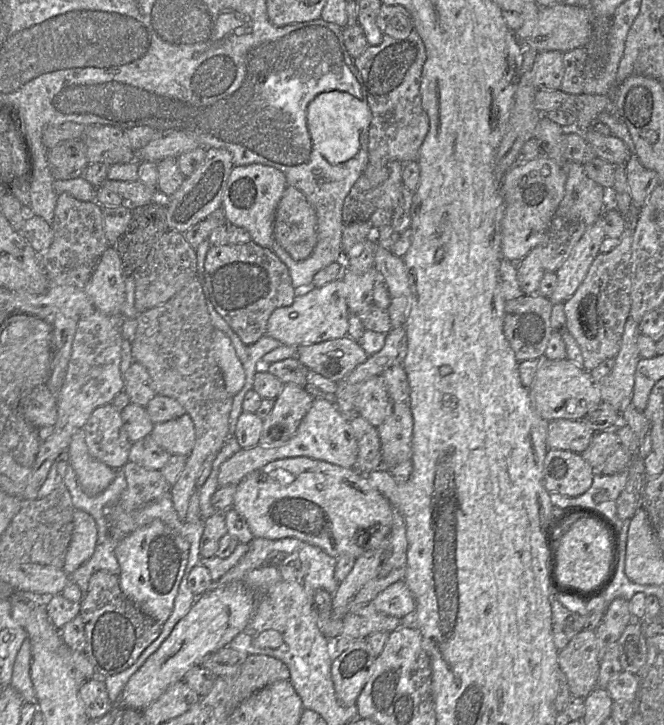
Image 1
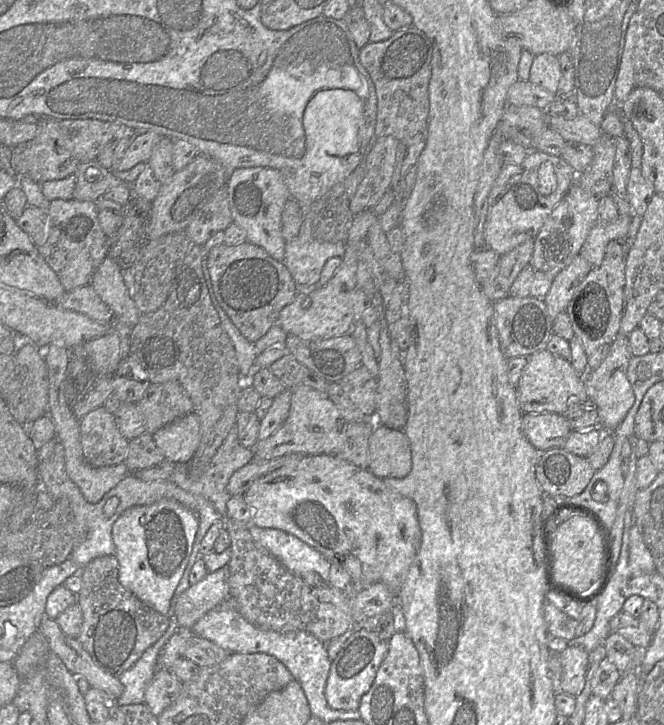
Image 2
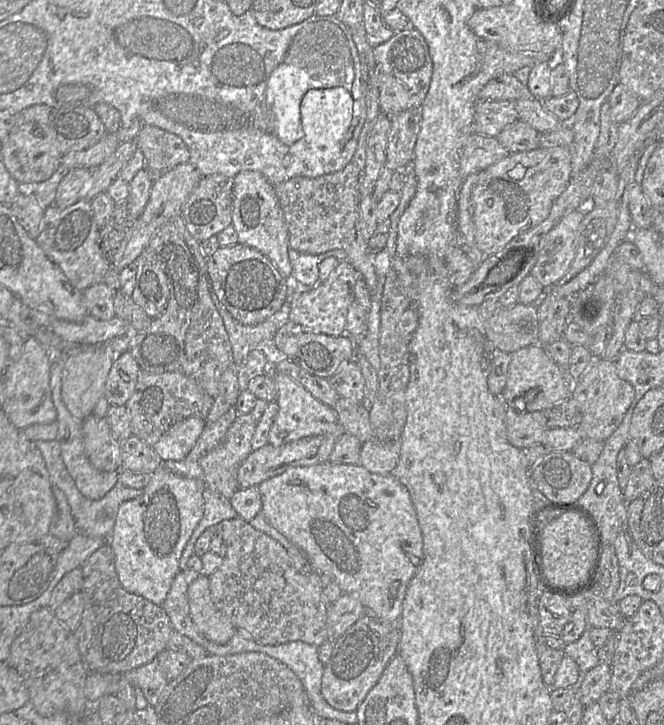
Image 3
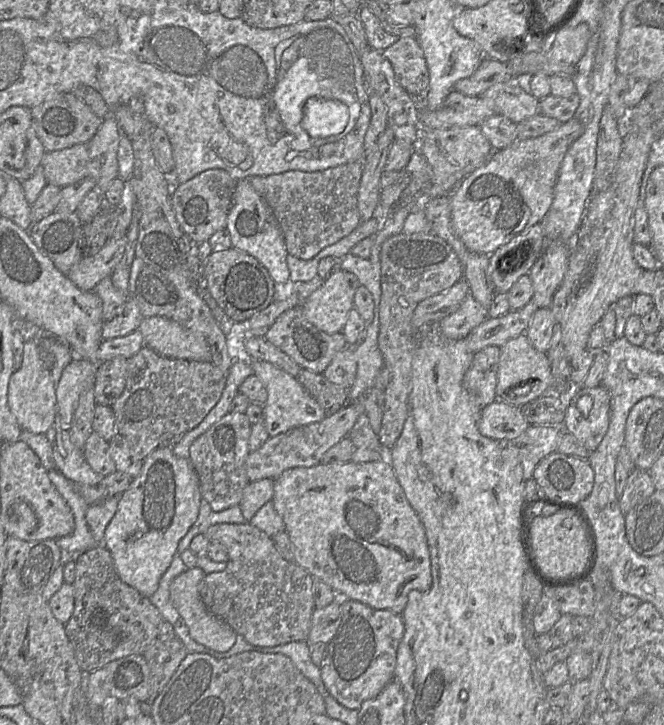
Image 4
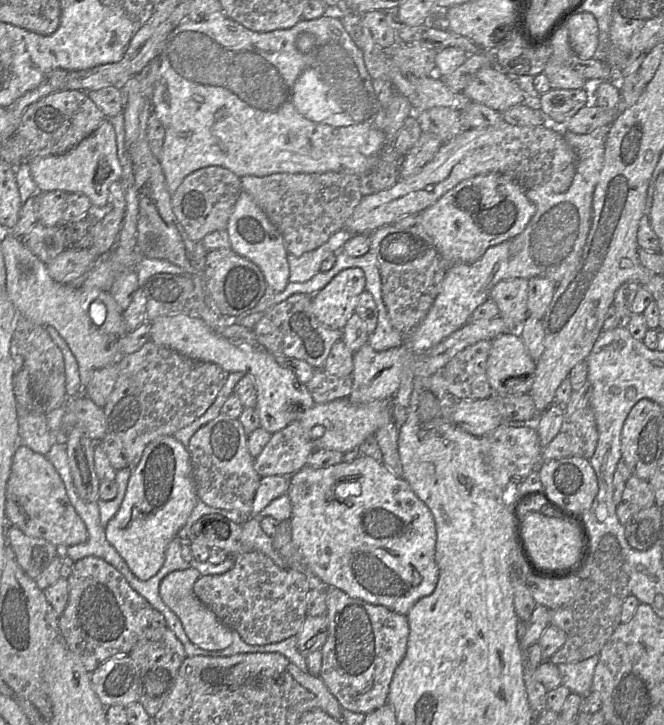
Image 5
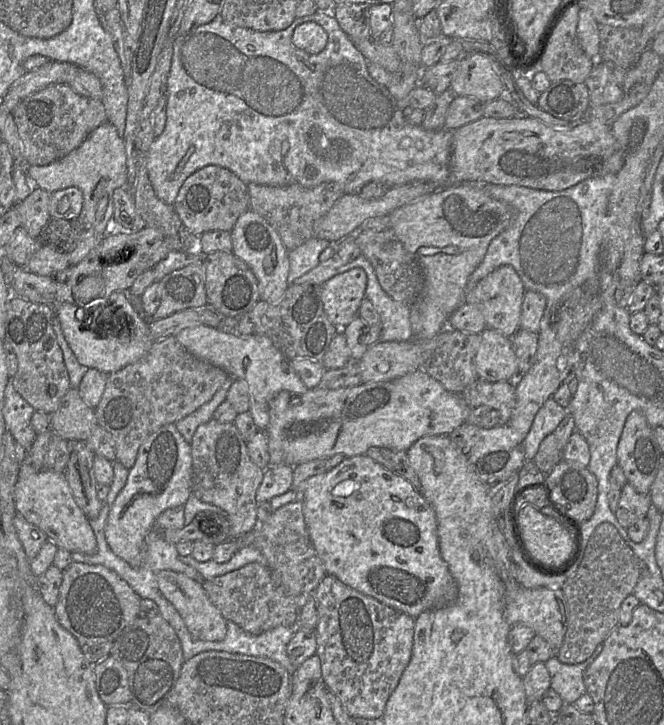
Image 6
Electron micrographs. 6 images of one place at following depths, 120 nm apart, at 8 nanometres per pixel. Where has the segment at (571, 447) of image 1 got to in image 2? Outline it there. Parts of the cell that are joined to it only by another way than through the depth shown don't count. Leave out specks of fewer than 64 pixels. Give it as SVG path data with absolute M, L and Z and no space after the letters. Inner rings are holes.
M555 413L523 414L522 432L540 452L563 449L571 429L564 416Z

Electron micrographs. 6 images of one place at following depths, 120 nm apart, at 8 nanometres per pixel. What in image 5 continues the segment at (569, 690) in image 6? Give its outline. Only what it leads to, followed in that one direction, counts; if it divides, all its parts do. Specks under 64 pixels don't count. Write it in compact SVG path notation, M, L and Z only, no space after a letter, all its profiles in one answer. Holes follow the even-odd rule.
M596 654L581 662L557 665L562 677L562 686L581 697L588 696L592 691L594 671L599 657L600 655Z

